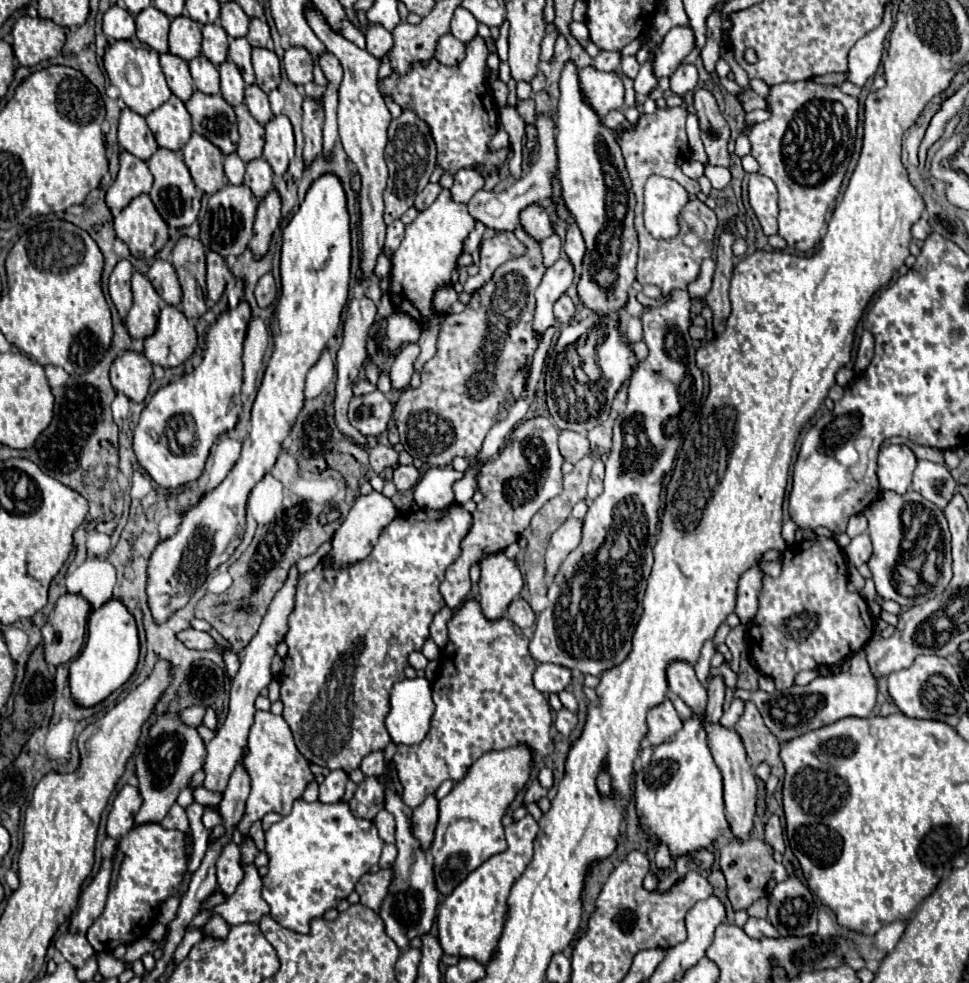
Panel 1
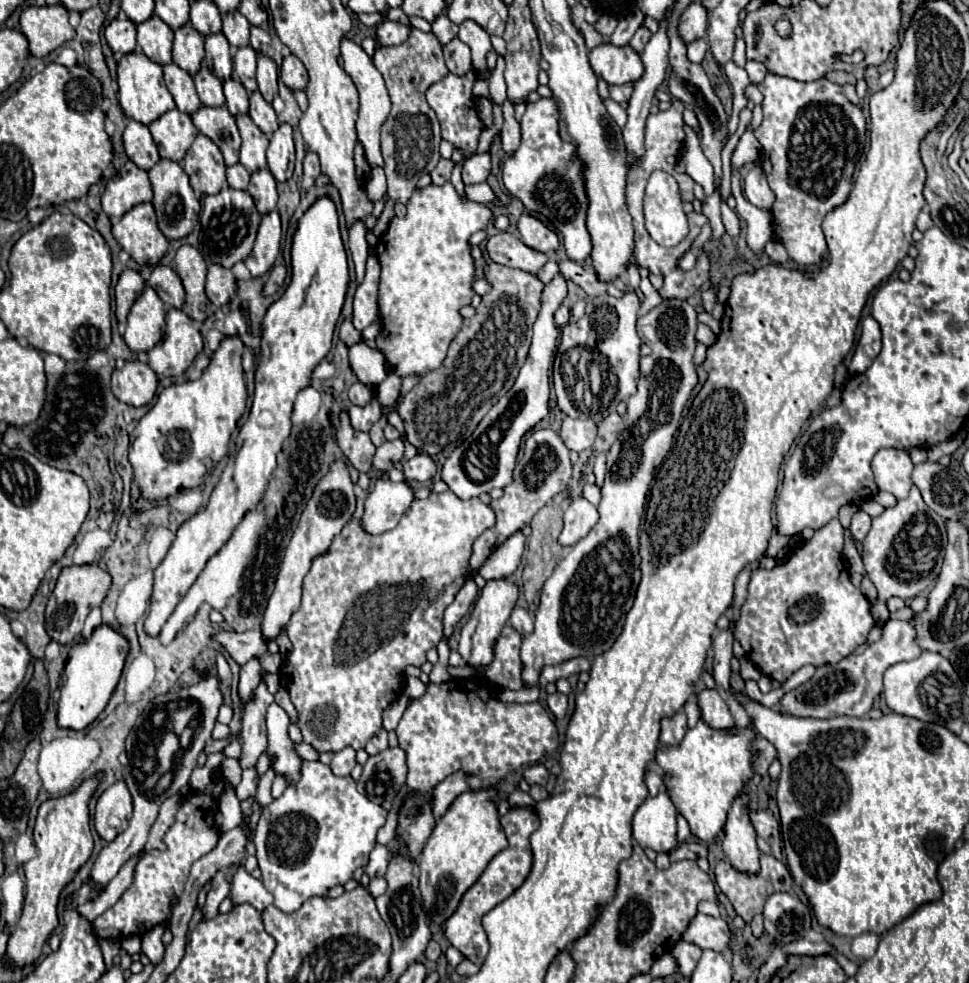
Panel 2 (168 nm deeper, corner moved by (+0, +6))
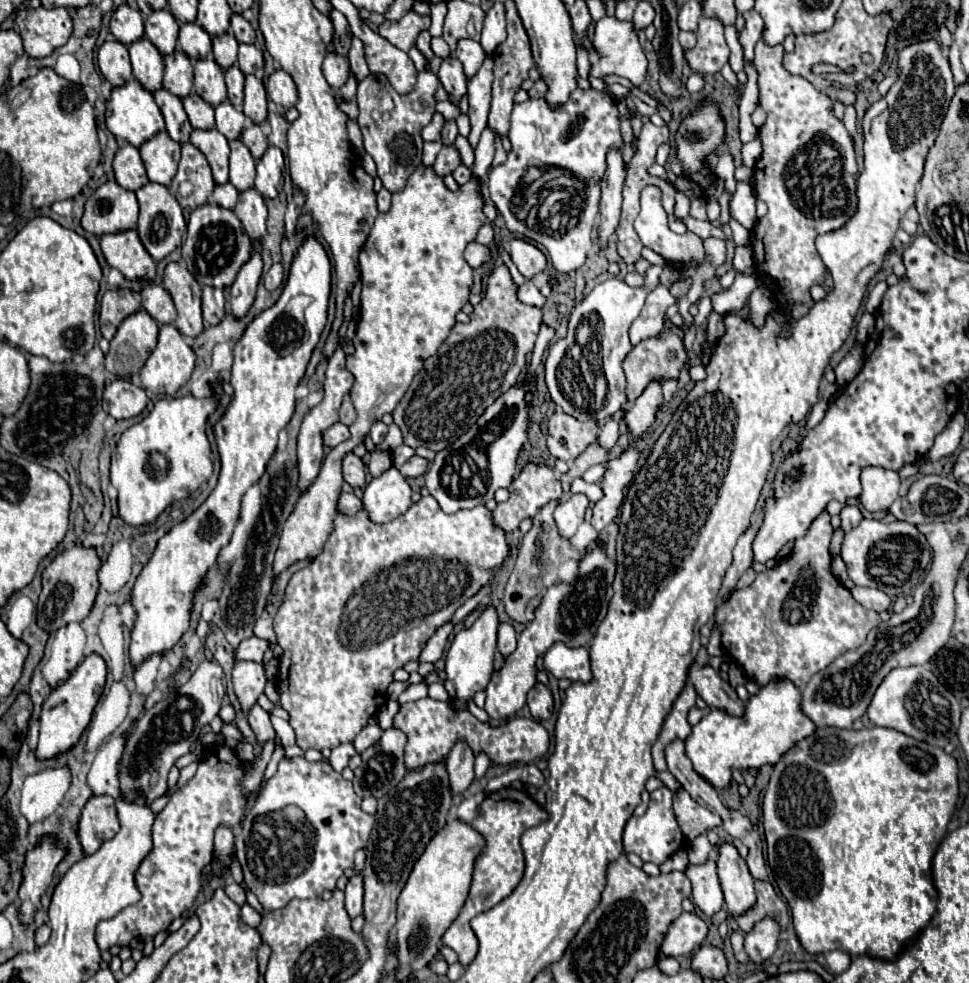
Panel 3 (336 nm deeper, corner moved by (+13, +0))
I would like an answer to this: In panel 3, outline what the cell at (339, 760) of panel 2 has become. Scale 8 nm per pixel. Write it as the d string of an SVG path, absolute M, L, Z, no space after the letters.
M341 744L337 748L331 750L331 756L329 756L329 764L331 768L335 768L335 772L341 772L347 764L349 764L349 758L355 754L355 748L353 744Z

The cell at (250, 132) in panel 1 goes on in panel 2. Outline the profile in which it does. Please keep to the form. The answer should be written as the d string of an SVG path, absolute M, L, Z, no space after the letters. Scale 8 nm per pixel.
M250 116L236 118L240 136L242 136L242 148L240 148L240 164L252 174L256 170L266 168L266 150L268 150L268 136L256 128L256 124L250 120Z

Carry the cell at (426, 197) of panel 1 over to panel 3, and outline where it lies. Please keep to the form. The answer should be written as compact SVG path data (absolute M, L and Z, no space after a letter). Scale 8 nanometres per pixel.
M441 148L441 152L437 154L437 160L433 164L433 170L439 178L451 174L457 166L461 164L461 158L459 158L459 152L455 148Z

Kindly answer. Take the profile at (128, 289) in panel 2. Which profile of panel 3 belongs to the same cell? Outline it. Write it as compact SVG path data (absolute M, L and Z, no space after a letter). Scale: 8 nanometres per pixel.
M117 288L117 290L107 290L101 308L99 308L99 328L103 338L111 340L117 332L117 326L133 312L141 308L139 300L133 296L129 288Z

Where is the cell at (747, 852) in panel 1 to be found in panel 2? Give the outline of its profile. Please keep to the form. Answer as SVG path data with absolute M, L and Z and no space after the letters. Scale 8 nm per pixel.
M762 854L760 864L762 864L760 874L754 874L754 876L752 874L740 874L738 870L732 870L732 864L728 860L722 860L716 866L716 872L714 872L718 888L728 896L728 900L732 902L736 914L742 916L746 924L750 924L756 914L762 914L768 896L772 896L776 892L792 892L792 886L794 886L794 880L792 880L788 868L780 860L772 858L770 854Z

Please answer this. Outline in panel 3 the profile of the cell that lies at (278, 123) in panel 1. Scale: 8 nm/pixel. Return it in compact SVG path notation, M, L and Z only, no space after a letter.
M271 144L267 152L257 160L255 188L265 198L275 198L277 188L281 186L281 178L283 178L283 152Z

